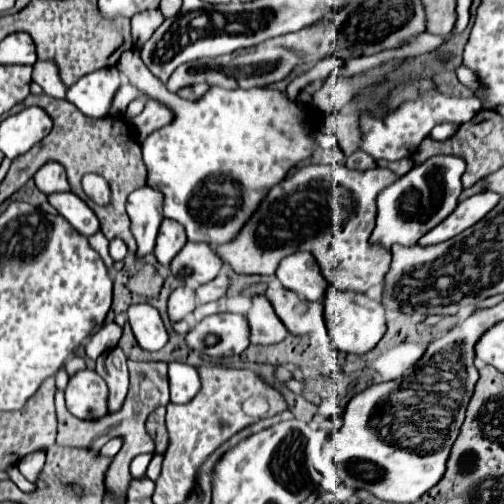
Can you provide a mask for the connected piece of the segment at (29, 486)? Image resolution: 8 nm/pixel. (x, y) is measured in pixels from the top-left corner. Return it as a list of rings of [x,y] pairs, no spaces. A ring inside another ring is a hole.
[[[11,465],[11,467],[7,467],[7,471],[5,471],[7,475],[9,475],[9,479],[21,489],[21,491],[33,491],[35,487],[33,487],[33,483],[29,483],[21,473],[19,473],[19,469],[17,469],[17,465]]]

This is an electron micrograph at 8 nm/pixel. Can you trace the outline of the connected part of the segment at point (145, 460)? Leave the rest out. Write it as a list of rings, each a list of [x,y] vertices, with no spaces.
[[[137,455],[131,461],[131,477],[145,477],[145,471],[147,471],[147,465],[149,465],[151,457],[153,455]]]

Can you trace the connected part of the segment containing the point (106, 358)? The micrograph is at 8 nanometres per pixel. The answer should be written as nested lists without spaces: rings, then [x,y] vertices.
[[[119,347],[99,355],[95,361],[95,371],[105,379],[109,387],[109,413],[119,411],[125,401],[127,387],[129,387],[129,371],[127,371],[127,357]]]

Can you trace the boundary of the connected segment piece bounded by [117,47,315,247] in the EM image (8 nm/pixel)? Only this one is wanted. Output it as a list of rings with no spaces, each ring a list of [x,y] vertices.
[[[137,47],[121,55],[117,69],[127,79],[127,83],[175,113],[175,119],[169,123],[169,127],[161,127],[151,133],[143,141],[141,149],[143,161],[149,171],[147,183],[163,191],[165,195],[163,217],[179,221],[187,231],[187,239],[191,241],[205,241],[211,247],[217,247],[235,239],[235,235],[241,231],[243,223],[247,223],[247,219],[255,213],[255,207],[259,207],[267,191],[277,185],[291,167],[295,167],[303,159],[309,159],[315,151],[315,139],[311,135],[315,129],[315,109],[299,107],[297,101],[291,101],[285,91],[281,91],[279,95],[279,89],[269,87],[231,91],[223,87],[211,87],[199,101],[185,101],[175,93],[167,91],[165,85],[155,79],[155,75],[147,67],[143,67]]]

